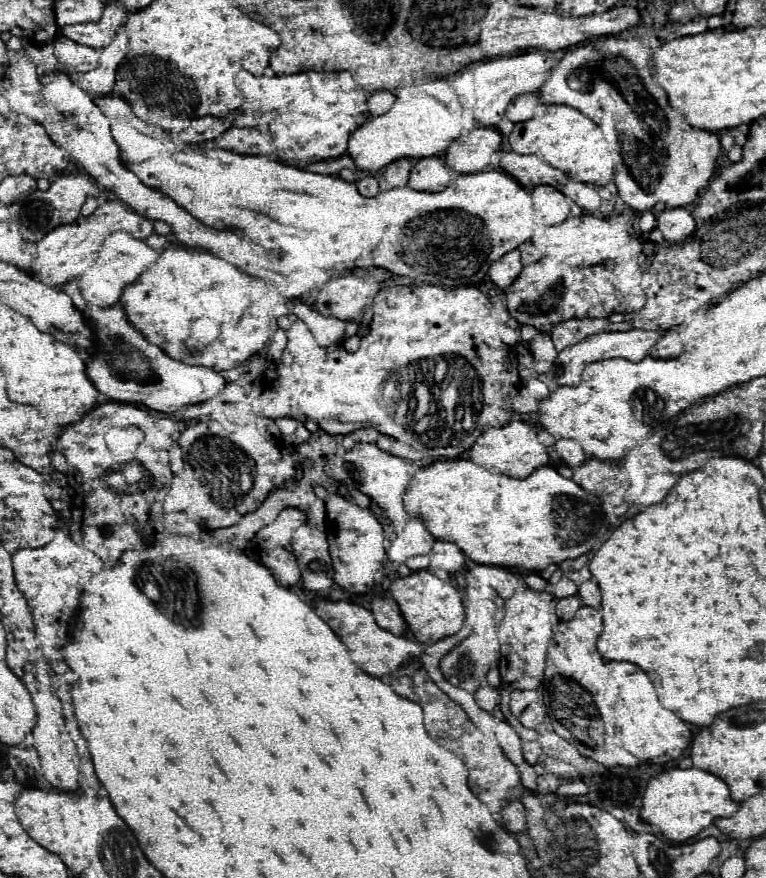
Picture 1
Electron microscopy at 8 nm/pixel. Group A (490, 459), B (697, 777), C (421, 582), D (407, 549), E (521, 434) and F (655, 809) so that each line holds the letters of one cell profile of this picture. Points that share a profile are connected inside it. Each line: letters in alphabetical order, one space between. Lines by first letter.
A E
B F
C
D

